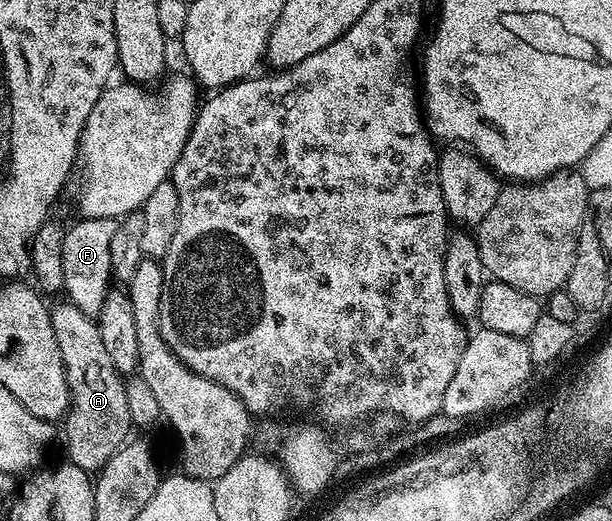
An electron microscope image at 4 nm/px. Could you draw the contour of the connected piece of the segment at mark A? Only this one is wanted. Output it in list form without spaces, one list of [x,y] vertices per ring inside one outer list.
[[[68,301],[54,302],[49,316],[59,341],[59,353],[63,357],[69,386],[69,413],[63,420],[65,447],[69,450],[67,459],[87,472],[96,473],[130,438],[125,383],[115,365],[111,365],[111,356],[103,345],[94,316],[83,313],[83,309]]]

